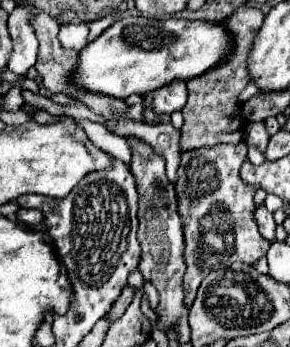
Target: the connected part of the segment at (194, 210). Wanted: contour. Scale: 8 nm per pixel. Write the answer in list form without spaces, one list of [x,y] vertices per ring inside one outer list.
[[[245,143],[203,147],[181,155],[175,197],[185,237],[183,257],[187,263],[187,271],[183,277],[183,301],[187,307],[193,305],[195,293],[207,273],[215,269],[225,269],[235,261],[253,265],[269,249],[269,243],[261,237],[255,221],[255,189],[245,185],[239,177],[239,167],[245,159]]]

